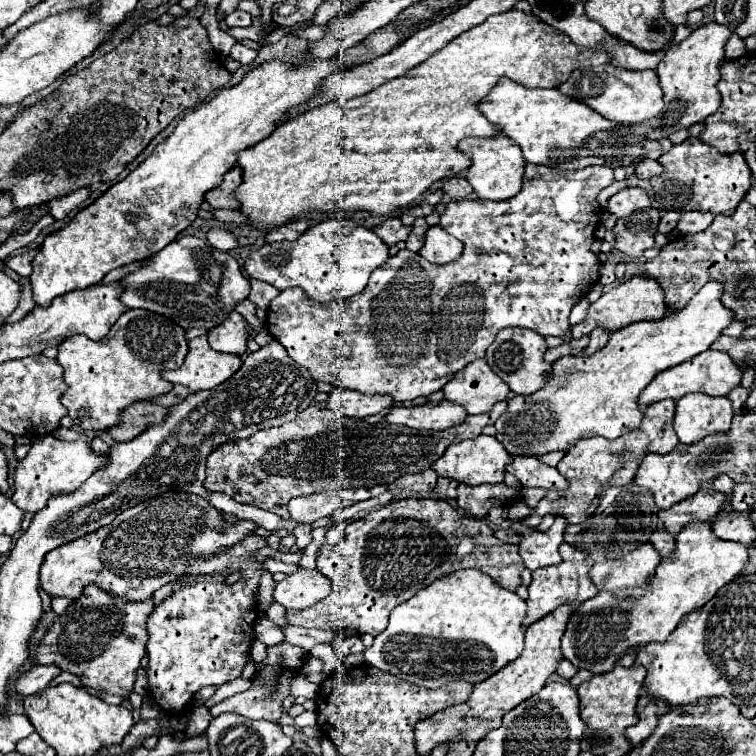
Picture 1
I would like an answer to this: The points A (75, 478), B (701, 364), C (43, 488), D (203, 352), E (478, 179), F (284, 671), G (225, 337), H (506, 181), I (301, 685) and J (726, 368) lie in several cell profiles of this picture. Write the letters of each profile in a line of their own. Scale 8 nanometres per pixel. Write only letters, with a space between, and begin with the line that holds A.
A C
B J
D
E H
F
G
I

